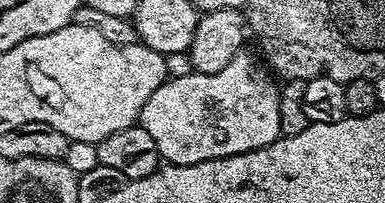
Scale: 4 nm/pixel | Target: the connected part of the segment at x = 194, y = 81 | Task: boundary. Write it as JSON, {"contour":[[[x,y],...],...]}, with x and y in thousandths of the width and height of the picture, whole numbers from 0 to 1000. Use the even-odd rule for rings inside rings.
{"contour":[[[623,266],[605,286],[605,305],[595,305],[595,325],[584,325],[584,345],[564,345],[564,365],[449,374],[426,394],[416,433],[397,443],[387,502],[377,502],[366,542],[358,606],[387,660],[387,680],[397,680],[416,773],[434,808],[509,808],[535,788],[571,788],[587,768],[613,768],[686,729],[725,685],[727,419],[709,389],[706,360],[678,325],[670,291],[665,296],[639,266]]]}

